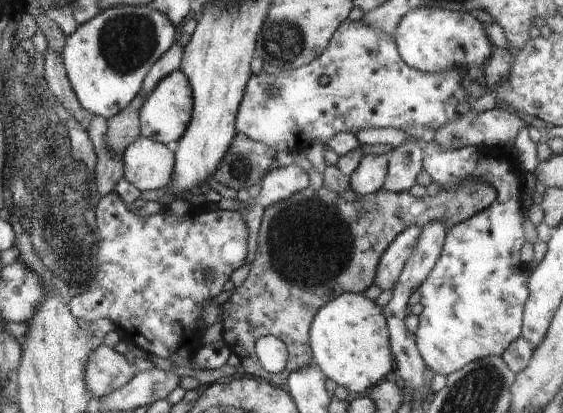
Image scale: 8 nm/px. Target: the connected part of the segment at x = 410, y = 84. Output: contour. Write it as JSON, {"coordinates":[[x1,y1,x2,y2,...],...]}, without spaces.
{"coordinates":[[343,21,334,31,322,55,308,65,284,70,277,76,264,71,260,75,252,74,239,105,236,131,254,141,265,143,275,152,294,153,306,149,315,143,315,139,327,143,336,134,350,132,355,135,358,130,367,127,404,130,406,126,414,124,425,125,436,131,471,109,466,90,461,85,465,72,456,67,435,78,424,76,404,63,393,36,379,32,363,21]]}

